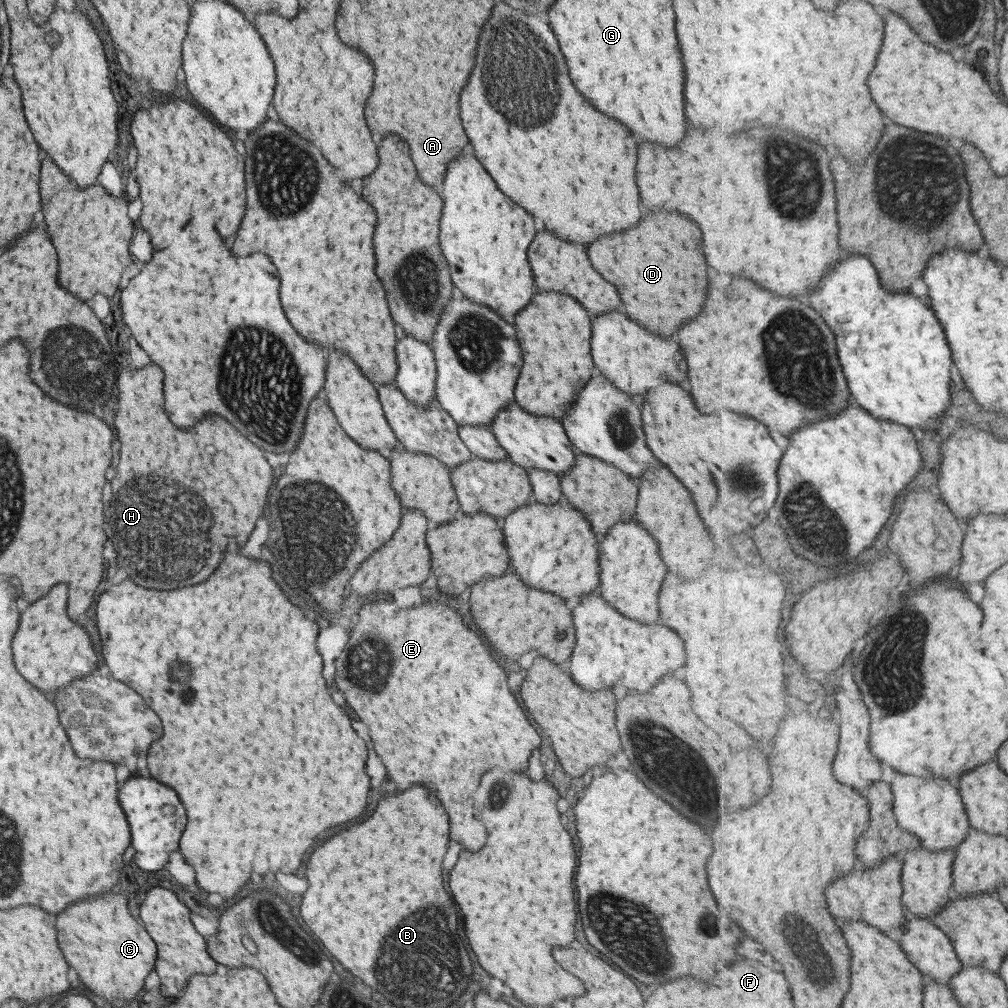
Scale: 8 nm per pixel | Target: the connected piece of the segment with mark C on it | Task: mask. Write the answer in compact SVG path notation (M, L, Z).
M106 894L92 900L72 904L58 914L58 944L64 952L68 966L72 966L84 986L88 986L100 998L114 1002L124 998L130 1002L144 988L146 976L155 968L157 946L151 935L130 916L126 896Z

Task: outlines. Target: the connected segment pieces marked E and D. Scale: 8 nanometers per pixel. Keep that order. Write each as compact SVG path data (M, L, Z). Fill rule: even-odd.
M378 600L374 604L366 604L360 610L360 622L356 624L356 630L350 634L350 642L346 644L346 650L336 660L336 678L344 678L344 680L334 680L334 682L344 692L350 708L354 708L354 712L358 714L358 720L362 720L368 726L370 738L374 742L374 750L382 758L382 764L386 766L386 772L392 778L392 782L396 782L398 792L404 792L414 784L420 784L420 786L424 786L424 788L428 788L432 792L440 792L438 798L440 798L442 806L446 808L446 812L450 816L450 840L466 844L464 848L470 850L470 852L478 852L482 848L482 844L486 844L486 828L482 826L482 822L478 822L474 818L474 808L472 806L474 806L474 792L480 786L482 774L496 768L496 766L502 766L502 764L504 764L504 770L510 770L510 772L526 770L528 758L532 756L532 750L538 748L538 744L540 744L538 732L528 722L524 710L520 708L518 700L514 698L514 694L510 692L510 688L506 684L506 672L490 656L490 652L484 646L484 642L480 640L480 636L474 634L472 630L468 630L462 624L460 614L454 608L450 608L450 604L442 604L442 600L438 600L438 604L434 604L434 602L418 604L418 608L410 608L410 612L400 610L396 604L392 604L388 600Z
M650 212L640 220L640 226L596 240L588 256L602 278L618 288L626 314L652 334L670 336L672 330L656 332L656 324L692 320L702 310L708 286L702 232L678 212Z

